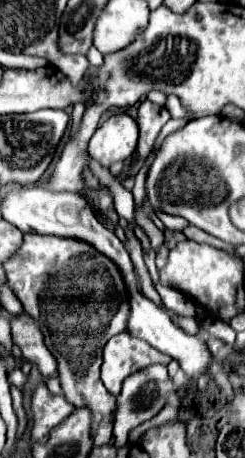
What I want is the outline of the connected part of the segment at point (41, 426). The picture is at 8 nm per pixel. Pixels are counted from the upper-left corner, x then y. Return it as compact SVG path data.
M41 383L33 391L31 407L33 407L33 429L31 429L33 441L45 441L49 431L73 411L73 405L69 405L63 395L51 395L45 383Z

